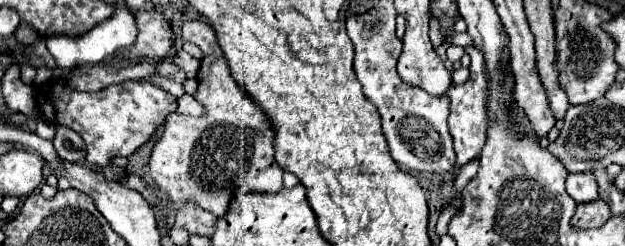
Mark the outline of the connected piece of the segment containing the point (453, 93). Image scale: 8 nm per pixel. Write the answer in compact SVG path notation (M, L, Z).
M475 47L465 49L471 57L471 77L461 85L451 85L447 95L451 97L451 115L449 115L449 129L455 145L455 169L463 167L467 161L479 155L485 145L485 131L487 131L487 111L485 111L485 95L487 95L487 73L483 71L483 53Z

